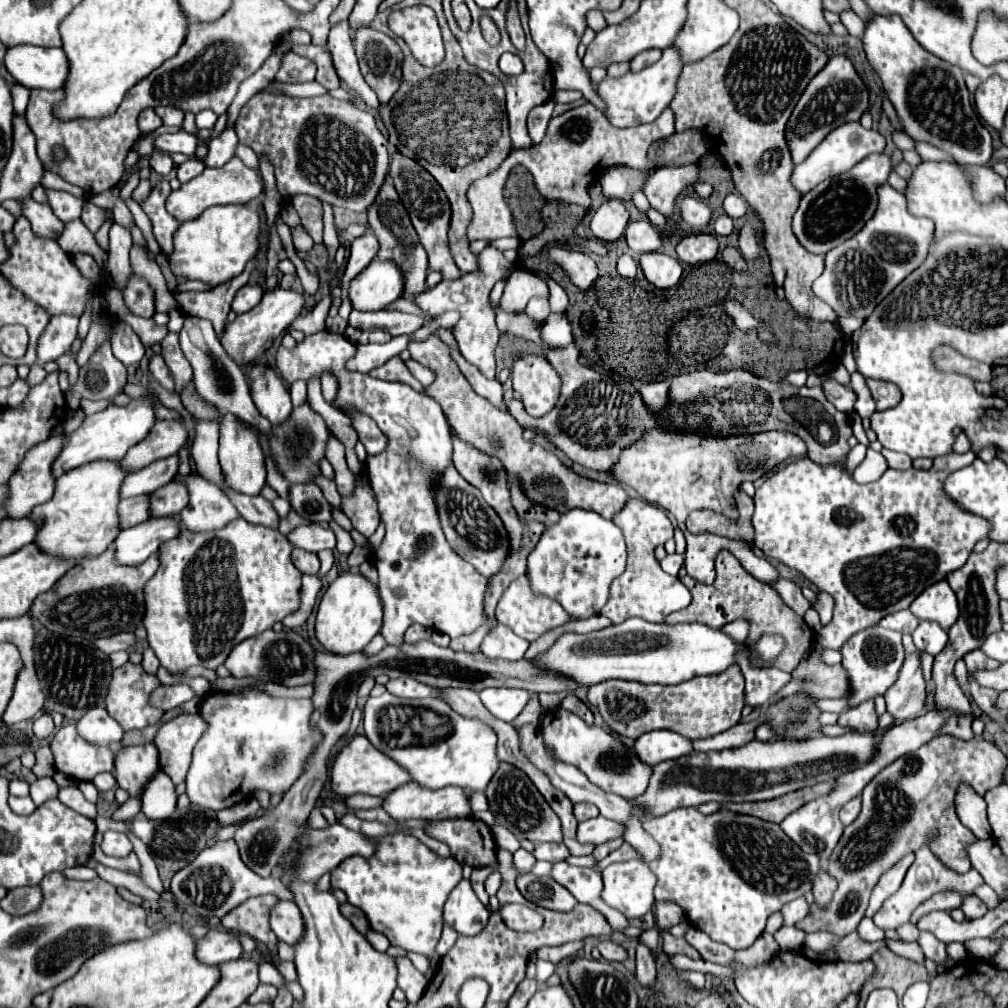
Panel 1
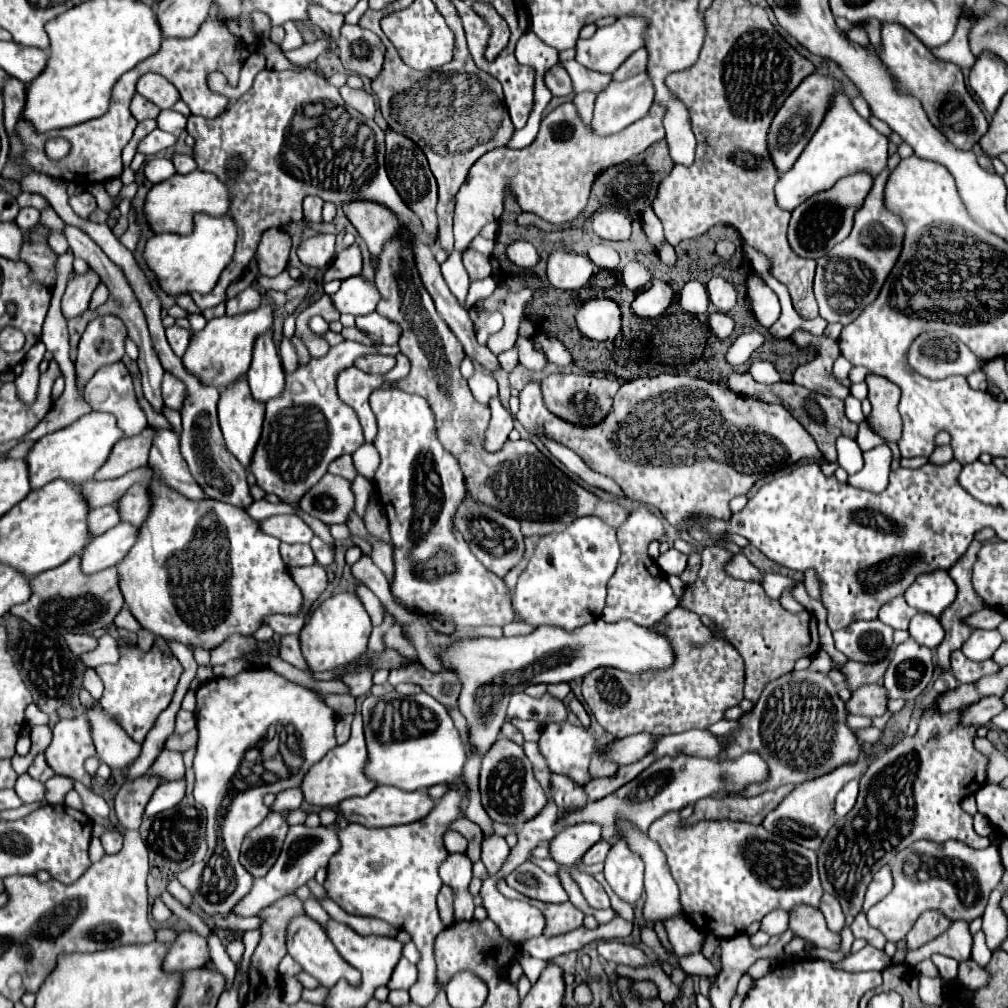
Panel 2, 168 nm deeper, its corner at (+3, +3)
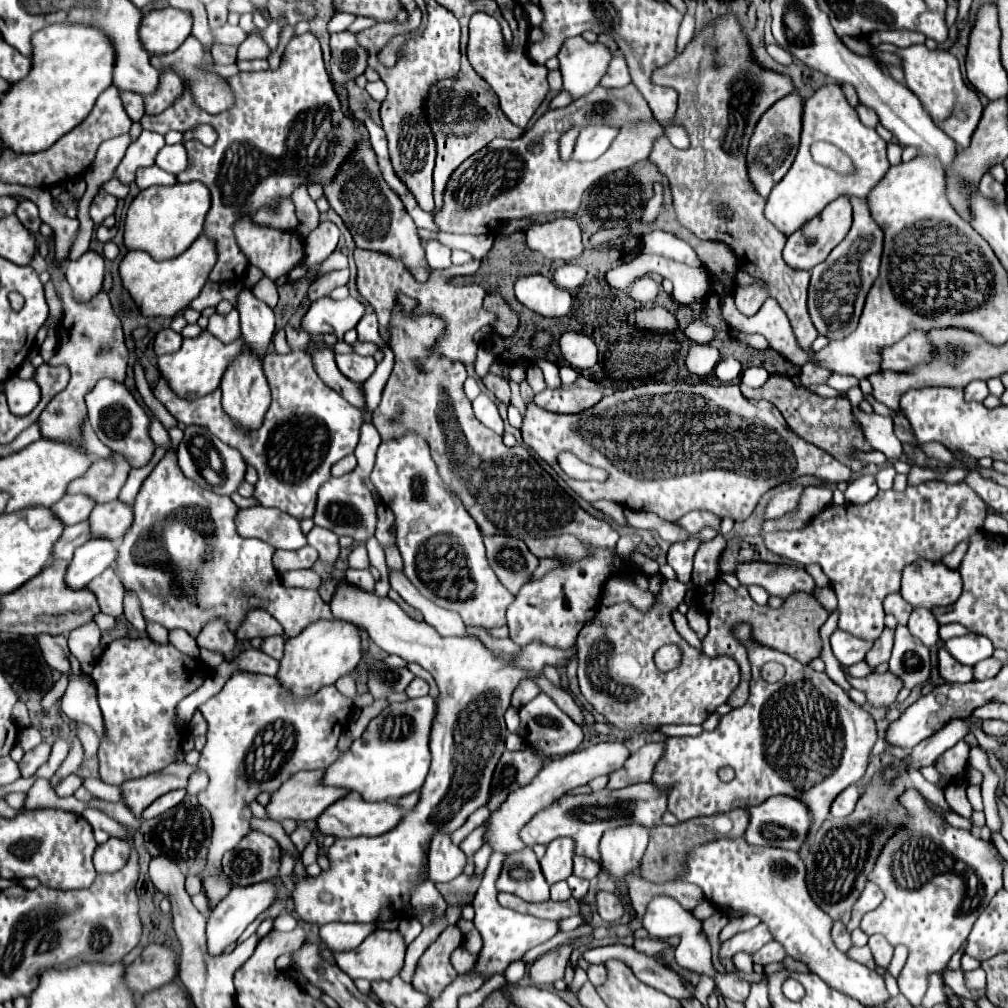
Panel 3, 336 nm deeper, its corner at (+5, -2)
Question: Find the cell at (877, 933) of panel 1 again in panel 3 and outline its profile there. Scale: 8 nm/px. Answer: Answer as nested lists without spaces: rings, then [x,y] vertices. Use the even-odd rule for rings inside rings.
[[[871,935],[869,937],[869,949],[875,957],[875,963],[879,967],[887,967],[891,963],[891,957],[893,957],[893,947],[885,941],[885,937],[881,935]]]

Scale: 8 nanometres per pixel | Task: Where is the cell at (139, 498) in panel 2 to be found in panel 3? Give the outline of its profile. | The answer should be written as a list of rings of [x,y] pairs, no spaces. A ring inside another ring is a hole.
[[[119,499],[97,505],[93,515],[89,515],[89,523],[93,525],[93,537],[109,537],[111,541],[119,541],[133,523],[133,507]]]

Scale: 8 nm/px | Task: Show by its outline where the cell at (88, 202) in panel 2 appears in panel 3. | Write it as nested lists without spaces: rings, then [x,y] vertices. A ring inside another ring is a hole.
[[[105,191],[97,193],[95,199],[89,205],[89,215],[91,215],[93,223],[101,225],[101,221],[115,211],[115,205],[117,205],[117,197],[113,197],[113,195],[105,193]]]

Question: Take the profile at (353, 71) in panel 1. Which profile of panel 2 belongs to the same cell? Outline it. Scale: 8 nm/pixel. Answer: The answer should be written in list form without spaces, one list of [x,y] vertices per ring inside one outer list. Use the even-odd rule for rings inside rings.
[[[311,4],[307,16],[311,16],[311,22],[315,22],[323,32],[329,32],[333,40],[339,36],[337,32],[343,26],[343,16],[341,14],[331,14],[331,12],[325,12],[325,8],[319,8],[317,4]]]

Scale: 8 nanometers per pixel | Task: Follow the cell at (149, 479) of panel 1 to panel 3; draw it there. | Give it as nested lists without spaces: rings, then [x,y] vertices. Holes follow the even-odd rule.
[[[65,495],[51,509],[57,513],[57,517],[61,517],[65,525],[75,525],[79,521],[85,521],[91,515],[95,505],[97,503],[87,495]]]

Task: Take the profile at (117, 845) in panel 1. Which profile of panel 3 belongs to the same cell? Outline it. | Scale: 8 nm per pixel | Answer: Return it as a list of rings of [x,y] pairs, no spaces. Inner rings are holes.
[[[111,837],[107,843],[97,845],[93,863],[97,873],[113,873],[125,865],[129,857],[129,843],[119,837]]]

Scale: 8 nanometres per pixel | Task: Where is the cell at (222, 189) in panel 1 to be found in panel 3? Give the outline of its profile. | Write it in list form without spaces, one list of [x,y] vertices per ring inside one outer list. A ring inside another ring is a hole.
[[[199,181],[175,183],[171,187],[149,187],[129,205],[125,219],[125,245],[127,249],[147,251],[157,261],[171,259],[185,251],[203,233],[209,209],[211,193]]]

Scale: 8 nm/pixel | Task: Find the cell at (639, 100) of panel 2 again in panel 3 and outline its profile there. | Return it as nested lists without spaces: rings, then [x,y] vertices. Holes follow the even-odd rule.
[[[587,125],[581,129],[575,151],[573,151],[573,159],[577,161],[593,161],[597,157],[601,157],[609,145],[613,143],[613,139],[617,137],[619,129],[613,125]]]

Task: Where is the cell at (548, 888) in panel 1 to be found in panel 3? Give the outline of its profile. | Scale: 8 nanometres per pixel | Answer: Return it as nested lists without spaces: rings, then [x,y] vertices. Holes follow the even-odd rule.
[[[527,847],[521,853],[507,855],[501,877],[497,879],[497,889],[513,893],[529,903],[549,901],[549,885],[539,869],[533,849]]]

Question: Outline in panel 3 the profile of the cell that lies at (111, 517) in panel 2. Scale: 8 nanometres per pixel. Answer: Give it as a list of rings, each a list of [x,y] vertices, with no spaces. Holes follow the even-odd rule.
[[[81,521],[77,525],[71,525],[65,529],[65,533],[61,535],[61,541],[57,541],[57,549],[53,551],[53,557],[55,559],[65,559],[65,561],[71,561],[73,557],[73,551],[87,543],[89,539],[93,537],[91,533],[91,527],[89,527],[89,521]]]

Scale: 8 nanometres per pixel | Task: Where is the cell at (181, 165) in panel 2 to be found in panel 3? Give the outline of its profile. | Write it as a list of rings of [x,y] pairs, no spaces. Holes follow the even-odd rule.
[[[181,143],[177,145],[165,145],[157,157],[155,157],[155,165],[159,165],[161,169],[173,173],[173,175],[179,175],[187,169],[187,153],[185,153],[185,147]]]

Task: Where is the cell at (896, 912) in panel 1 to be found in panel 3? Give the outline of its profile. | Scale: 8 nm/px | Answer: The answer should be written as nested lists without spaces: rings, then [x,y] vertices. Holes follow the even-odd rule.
[[[909,787],[909,793],[905,793],[901,805],[913,809],[917,817],[913,817],[913,825],[909,825],[905,833],[895,833],[893,839],[889,839],[889,845],[885,845],[885,849],[881,851],[881,857],[877,859],[877,865],[869,879],[881,887],[885,899],[877,909],[861,919],[861,929],[867,935],[885,935],[891,945],[909,947],[909,959],[899,973],[897,983],[909,1003],[919,1005],[927,991],[927,975],[943,971],[947,967],[951,955],[969,937],[977,917],[989,905],[993,895],[1003,887],[1003,863],[993,841],[983,841],[969,831],[949,829],[949,825],[941,825],[937,817],[929,817],[929,813],[925,813],[925,797],[917,789]]]

